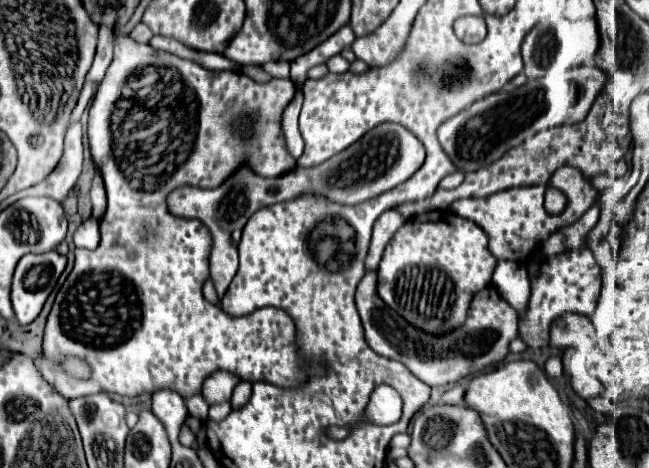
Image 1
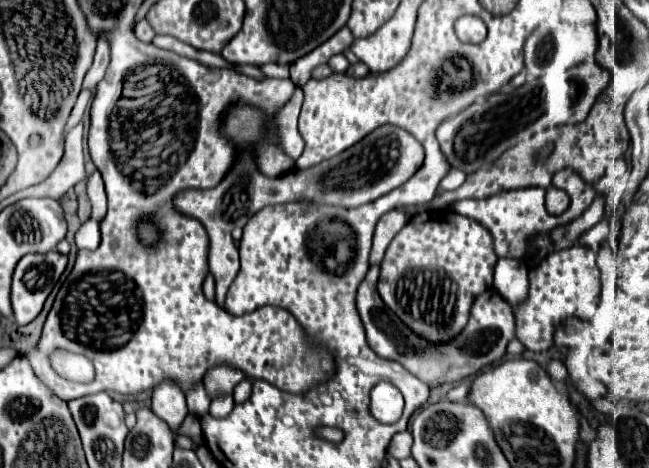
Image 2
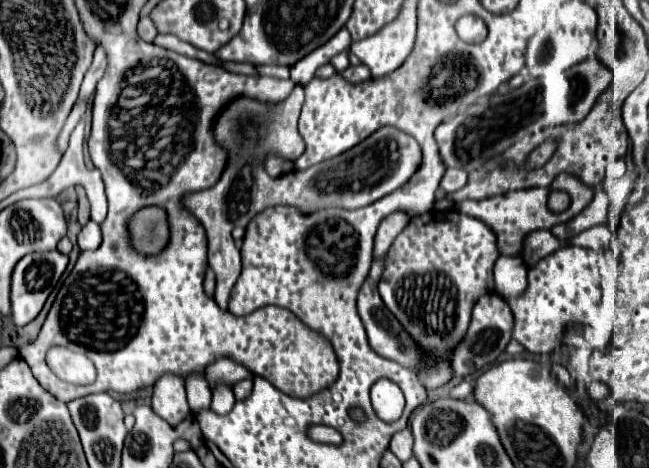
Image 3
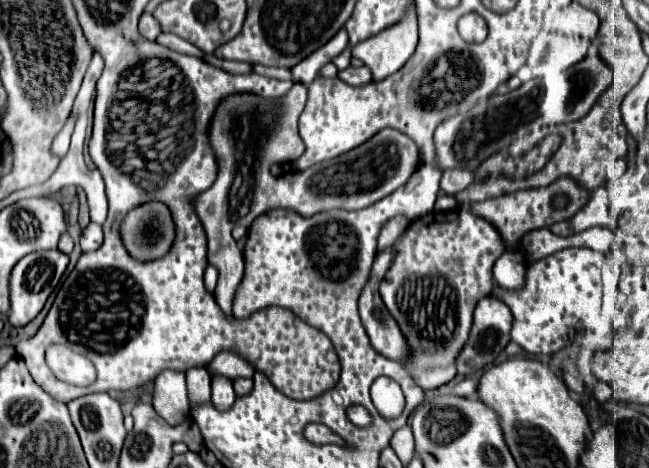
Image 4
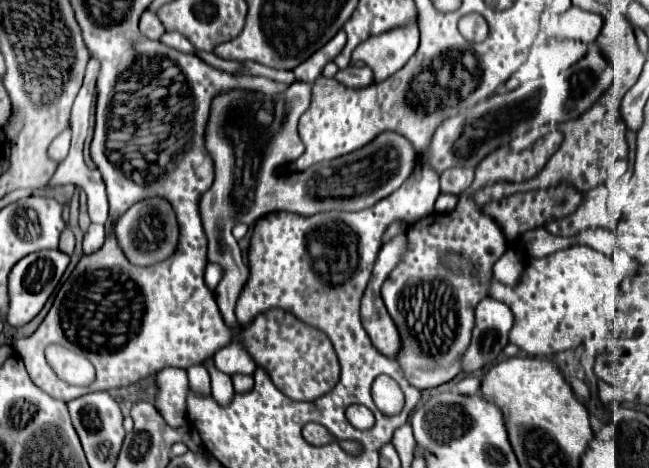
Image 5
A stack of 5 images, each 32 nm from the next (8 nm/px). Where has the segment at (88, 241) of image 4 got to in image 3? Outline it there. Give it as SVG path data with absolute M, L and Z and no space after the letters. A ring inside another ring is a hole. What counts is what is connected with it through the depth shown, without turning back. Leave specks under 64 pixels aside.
M90 220L78 234L78 246L80 246L80 250L96 250L100 244L102 244L100 226Z

